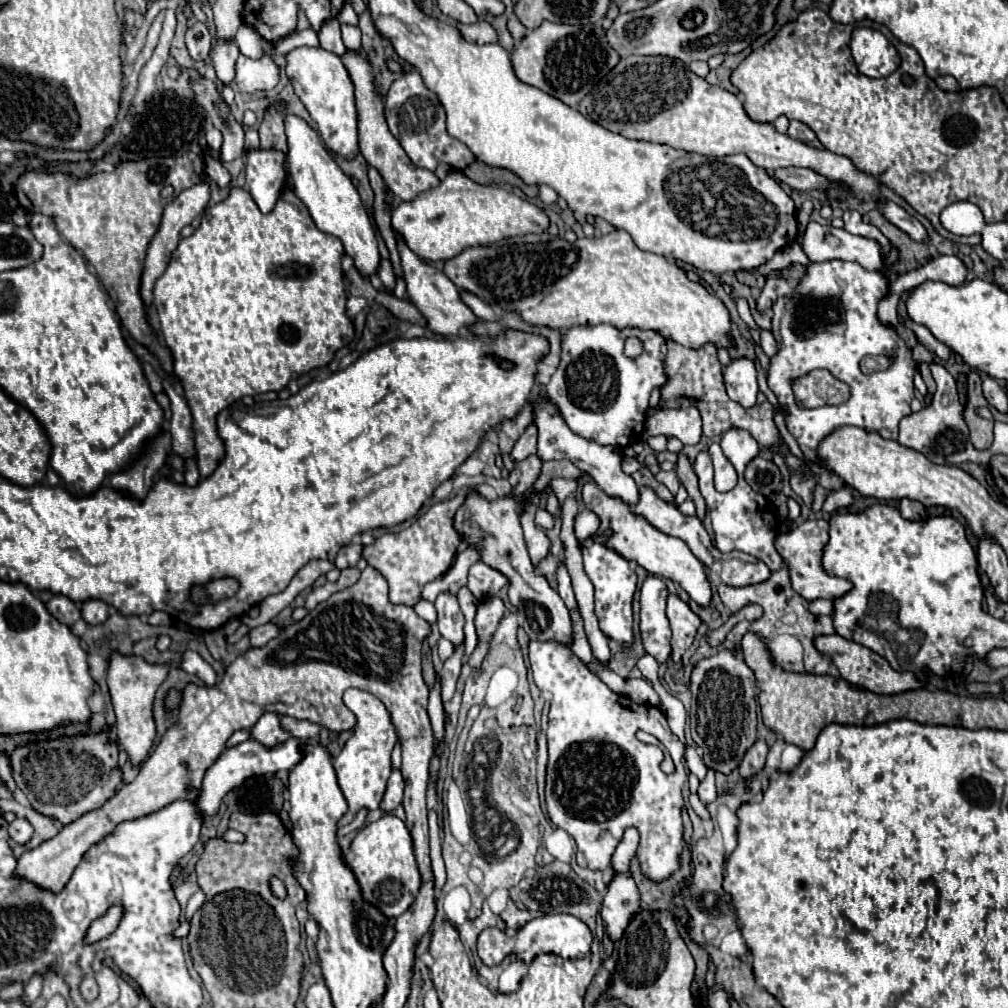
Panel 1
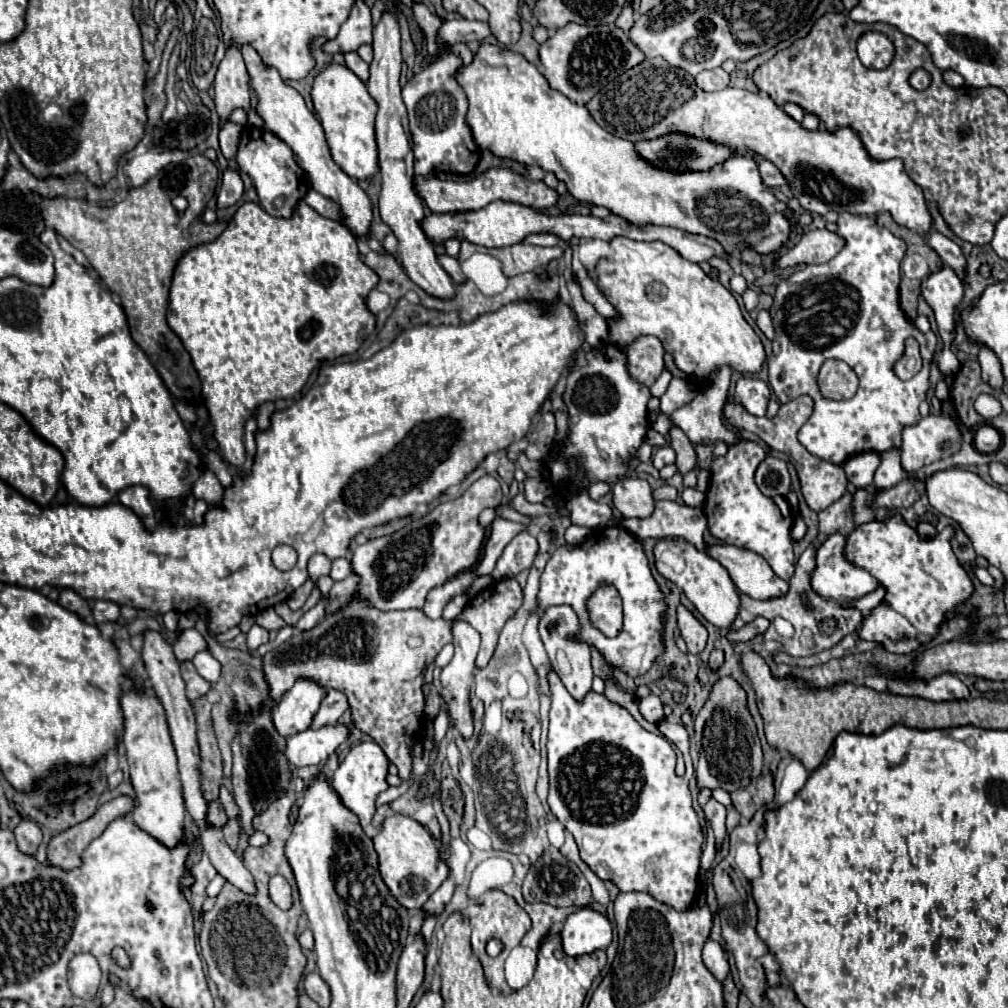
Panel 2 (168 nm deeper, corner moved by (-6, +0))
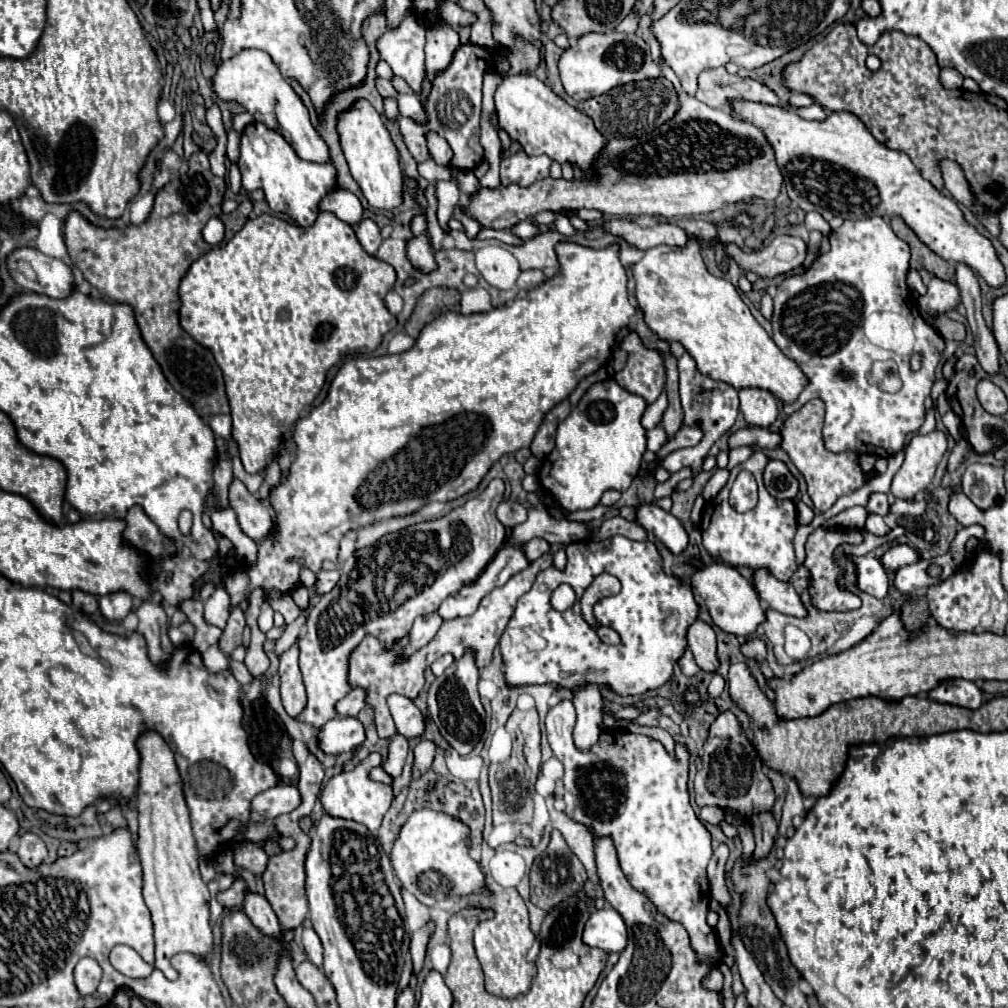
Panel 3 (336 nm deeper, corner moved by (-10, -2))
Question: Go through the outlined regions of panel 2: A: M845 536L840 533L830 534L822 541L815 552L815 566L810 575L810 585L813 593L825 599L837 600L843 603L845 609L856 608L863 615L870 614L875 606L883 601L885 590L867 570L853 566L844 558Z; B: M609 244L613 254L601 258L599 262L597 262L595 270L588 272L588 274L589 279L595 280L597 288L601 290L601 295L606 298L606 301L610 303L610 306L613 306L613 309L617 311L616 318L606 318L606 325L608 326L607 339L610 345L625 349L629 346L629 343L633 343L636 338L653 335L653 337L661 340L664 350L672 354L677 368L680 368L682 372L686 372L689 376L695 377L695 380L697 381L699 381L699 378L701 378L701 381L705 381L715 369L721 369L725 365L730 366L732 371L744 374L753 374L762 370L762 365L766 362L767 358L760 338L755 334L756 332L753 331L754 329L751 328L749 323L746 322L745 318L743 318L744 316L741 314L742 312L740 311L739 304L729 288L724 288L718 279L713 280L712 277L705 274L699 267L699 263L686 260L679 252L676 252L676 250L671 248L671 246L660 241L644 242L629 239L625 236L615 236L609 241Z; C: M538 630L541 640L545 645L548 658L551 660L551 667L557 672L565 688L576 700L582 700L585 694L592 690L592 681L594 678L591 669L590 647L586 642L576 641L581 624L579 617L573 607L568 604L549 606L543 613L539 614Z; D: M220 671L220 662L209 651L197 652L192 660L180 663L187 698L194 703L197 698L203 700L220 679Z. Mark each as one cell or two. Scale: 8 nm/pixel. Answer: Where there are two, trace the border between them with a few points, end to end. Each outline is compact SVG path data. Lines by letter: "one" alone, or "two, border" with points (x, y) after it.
A: two, border (878, 587), (860, 597), (842, 602)
B: one
C: one
D: two, border (190, 661), (194, 669), (211, 685)

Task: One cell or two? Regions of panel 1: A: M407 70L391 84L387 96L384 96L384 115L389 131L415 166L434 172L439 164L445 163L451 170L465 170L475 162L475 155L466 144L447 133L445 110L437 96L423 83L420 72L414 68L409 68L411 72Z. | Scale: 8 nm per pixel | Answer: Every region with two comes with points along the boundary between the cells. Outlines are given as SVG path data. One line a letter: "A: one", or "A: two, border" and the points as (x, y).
A: one

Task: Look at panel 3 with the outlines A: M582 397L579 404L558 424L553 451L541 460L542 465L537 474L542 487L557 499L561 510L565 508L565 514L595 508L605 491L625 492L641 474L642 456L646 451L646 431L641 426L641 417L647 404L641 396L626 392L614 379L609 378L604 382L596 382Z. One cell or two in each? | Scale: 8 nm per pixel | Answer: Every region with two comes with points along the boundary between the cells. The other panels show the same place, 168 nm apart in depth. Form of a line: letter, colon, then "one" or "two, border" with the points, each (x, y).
A: one

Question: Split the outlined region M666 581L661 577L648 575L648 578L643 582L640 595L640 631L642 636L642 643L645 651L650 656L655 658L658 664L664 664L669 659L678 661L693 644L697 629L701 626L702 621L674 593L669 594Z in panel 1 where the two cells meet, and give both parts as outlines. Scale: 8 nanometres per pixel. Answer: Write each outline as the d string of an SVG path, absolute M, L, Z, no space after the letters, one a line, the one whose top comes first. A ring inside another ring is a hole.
M648 575L643 582L640 595L640 631L645 651L658 664L671 659L672 630L666 616L669 592L666 581L661 577Z
M674 593L668 595L666 605L666 616L670 622L670 628L672 630L672 655L671 659L678 661L693 644L697 629L701 626L702 621L687 606L686 602L683 602L681 598L678 598Z

